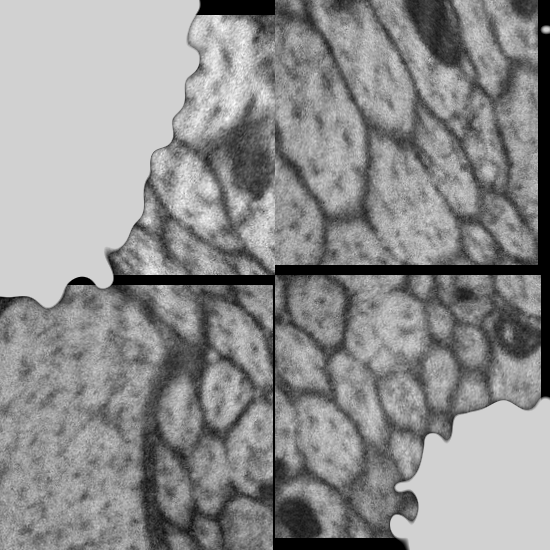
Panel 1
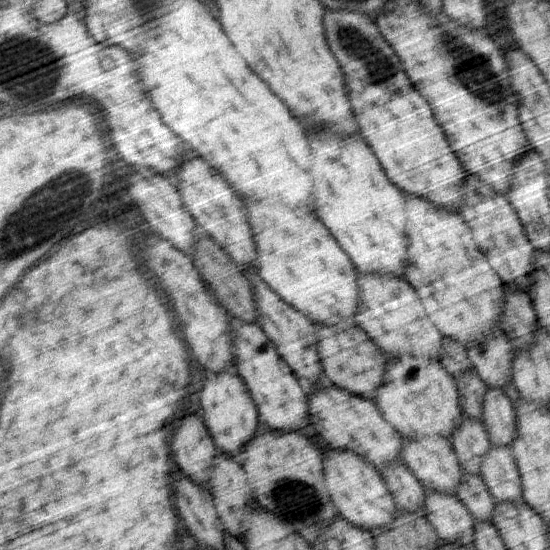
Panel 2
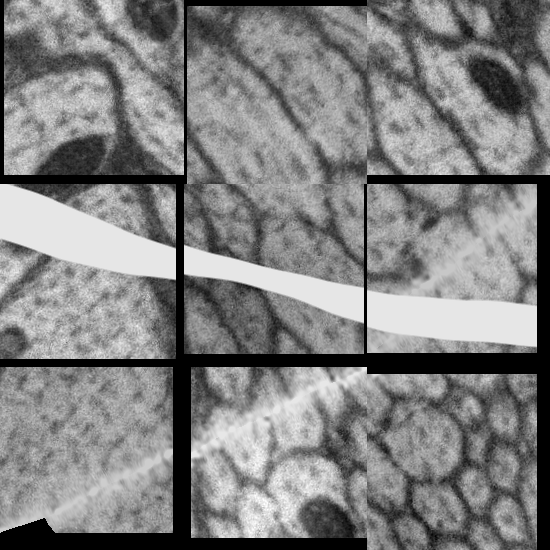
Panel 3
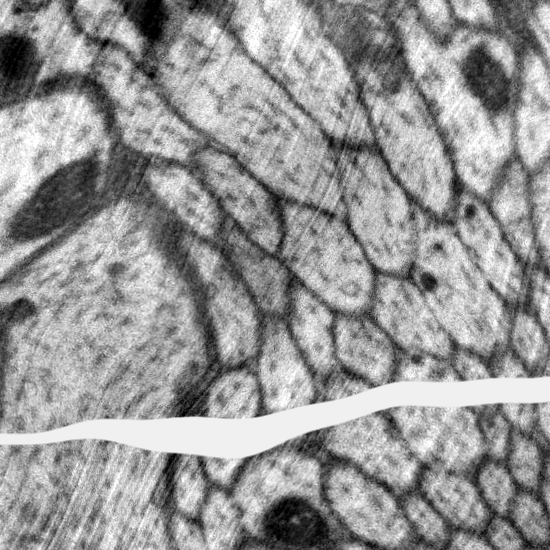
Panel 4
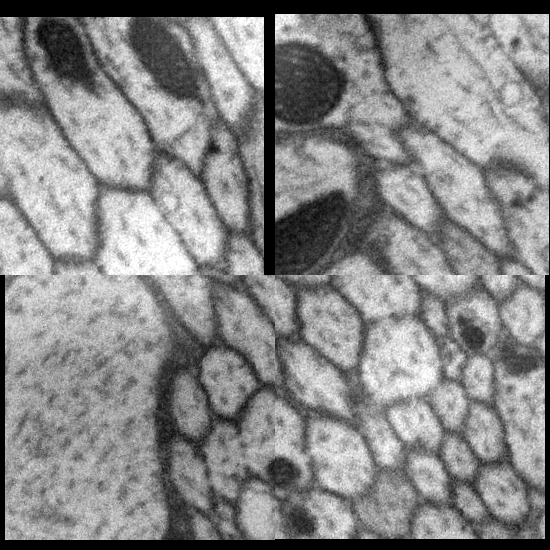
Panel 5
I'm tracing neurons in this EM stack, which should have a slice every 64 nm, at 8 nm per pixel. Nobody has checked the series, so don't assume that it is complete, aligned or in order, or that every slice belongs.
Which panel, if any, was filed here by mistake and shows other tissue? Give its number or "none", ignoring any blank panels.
none

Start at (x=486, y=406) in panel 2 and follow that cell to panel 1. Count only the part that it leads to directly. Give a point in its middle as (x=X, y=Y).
(x=470, y=345)

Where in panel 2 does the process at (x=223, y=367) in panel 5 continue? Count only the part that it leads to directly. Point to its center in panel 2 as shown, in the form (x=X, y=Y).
(x=235, y=416)

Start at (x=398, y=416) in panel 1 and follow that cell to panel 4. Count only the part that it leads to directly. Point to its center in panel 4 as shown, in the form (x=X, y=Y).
(x=457, y=499)

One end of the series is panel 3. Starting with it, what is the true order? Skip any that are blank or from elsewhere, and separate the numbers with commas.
3, 4, 2, 5, 1

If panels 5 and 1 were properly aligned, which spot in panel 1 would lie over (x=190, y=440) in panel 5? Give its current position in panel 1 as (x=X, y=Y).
(x=180, y=467)

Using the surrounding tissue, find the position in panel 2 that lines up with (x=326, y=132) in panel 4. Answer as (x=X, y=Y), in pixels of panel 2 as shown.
(x=317, y=142)

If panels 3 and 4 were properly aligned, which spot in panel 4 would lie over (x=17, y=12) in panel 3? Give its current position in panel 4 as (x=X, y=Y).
(x=4, y=22)

